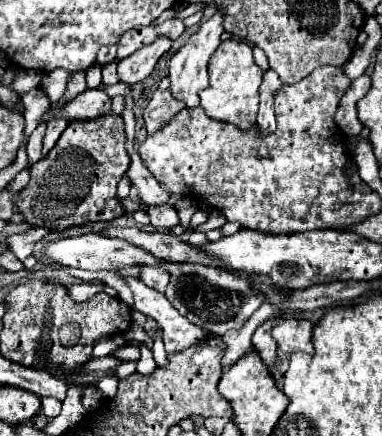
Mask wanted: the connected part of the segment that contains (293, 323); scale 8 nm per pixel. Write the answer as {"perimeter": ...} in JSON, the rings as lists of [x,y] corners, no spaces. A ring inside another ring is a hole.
{"perimeter":[[[286,318],[280,320],[274,328],[272,328],[272,338],[278,344],[278,362],[276,362],[276,372],[272,374],[274,378],[280,378],[286,368],[288,368],[288,358],[292,352],[314,352],[312,346],[312,322],[310,320],[296,320],[296,318]]]}

